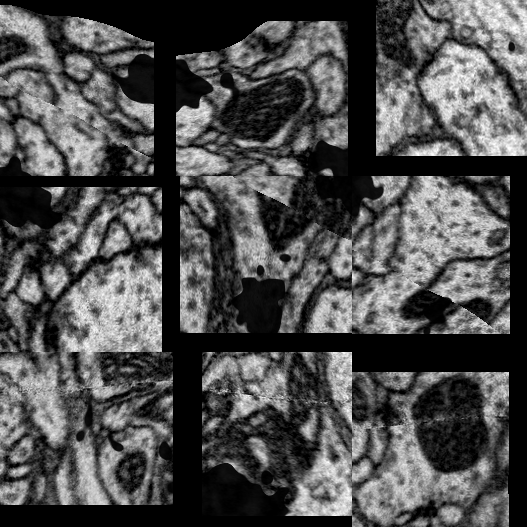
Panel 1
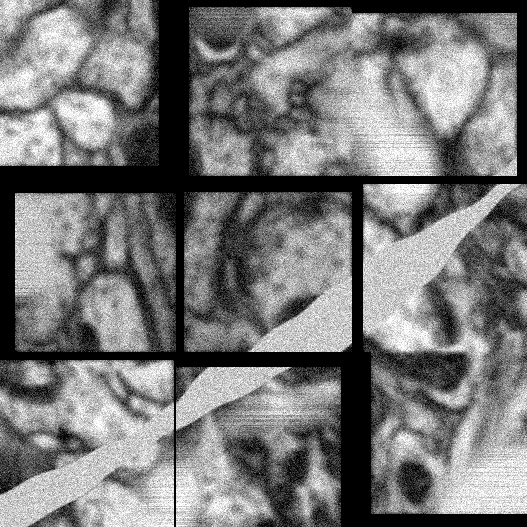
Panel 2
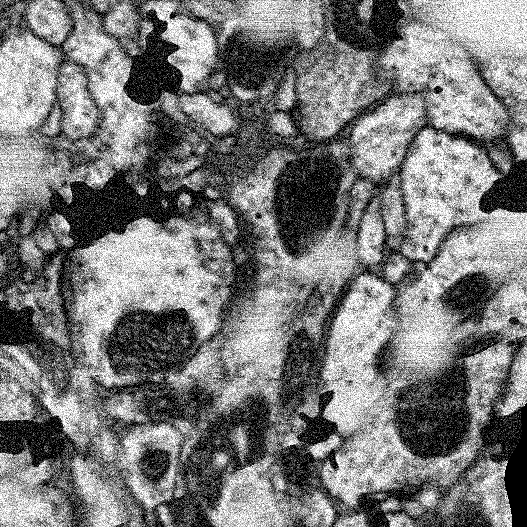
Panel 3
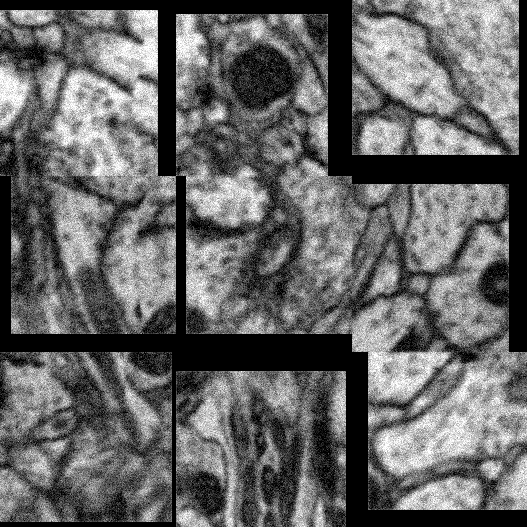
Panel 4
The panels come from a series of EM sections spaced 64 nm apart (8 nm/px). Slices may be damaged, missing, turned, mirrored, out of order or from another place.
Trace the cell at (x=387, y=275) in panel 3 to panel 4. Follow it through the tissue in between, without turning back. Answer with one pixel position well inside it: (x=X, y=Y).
(x=419, y=284)

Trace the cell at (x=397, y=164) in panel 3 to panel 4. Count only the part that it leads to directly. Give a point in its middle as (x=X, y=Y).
(x=381, y=143)

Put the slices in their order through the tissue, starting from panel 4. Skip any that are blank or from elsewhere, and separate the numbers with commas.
4, 2, 1, 3

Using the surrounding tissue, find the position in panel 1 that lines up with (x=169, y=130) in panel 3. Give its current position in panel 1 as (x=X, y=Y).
(x=123, y=160)

